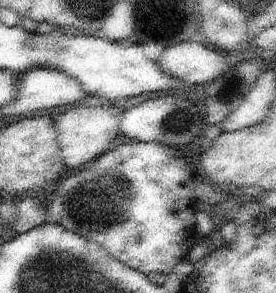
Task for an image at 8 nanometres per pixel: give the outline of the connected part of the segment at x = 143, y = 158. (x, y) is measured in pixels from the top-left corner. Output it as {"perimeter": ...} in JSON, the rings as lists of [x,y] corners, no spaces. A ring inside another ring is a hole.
{"perimeter":[[[129,142],[119,144],[87,166],[76,170],[73,176],[63,176],[59,186],[53,191],[61,196],[63,218],[58,220],[69,230],[81,233],[96,243],[117,260],[127,263],[129,267],[148,275],[151,272],[169,274],[181,261],[186,259],[198,238],[195,229],[195,200],[193,189],[198,185],[191,169],[183,159],[180,150],[156,142]]]}

